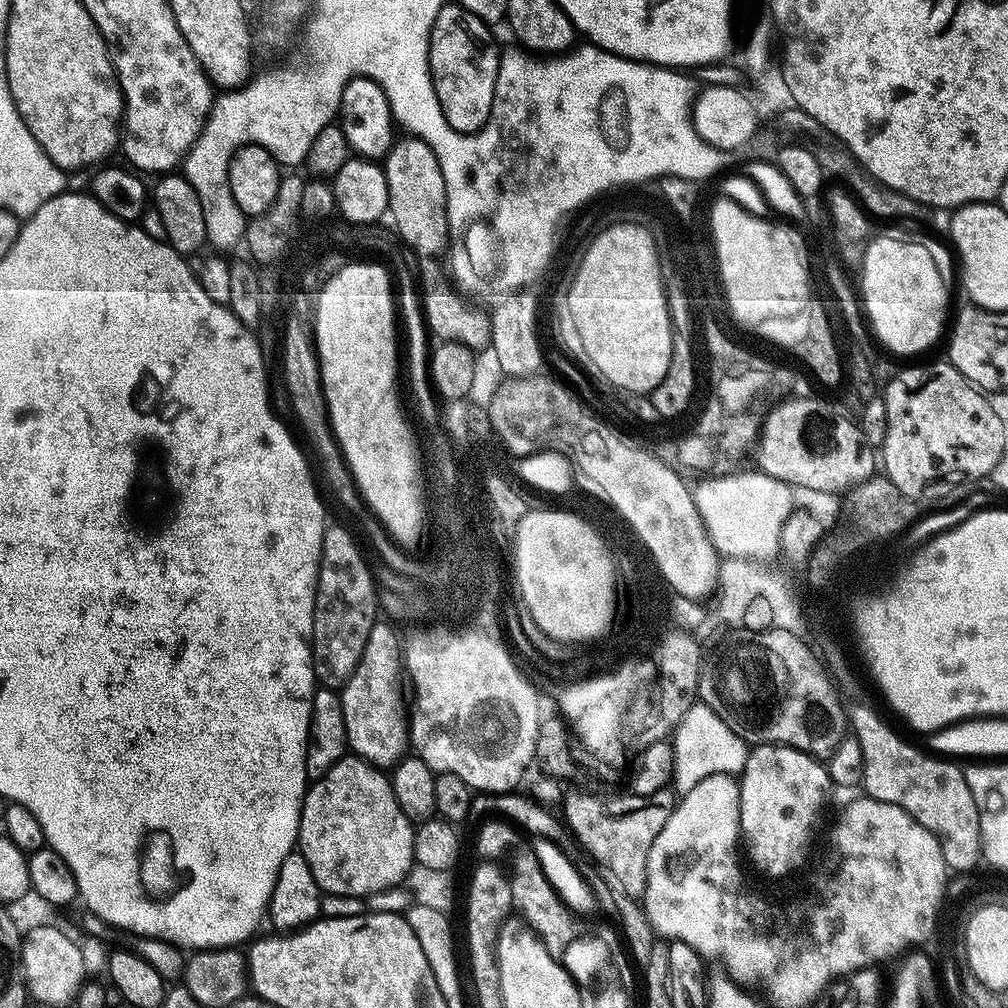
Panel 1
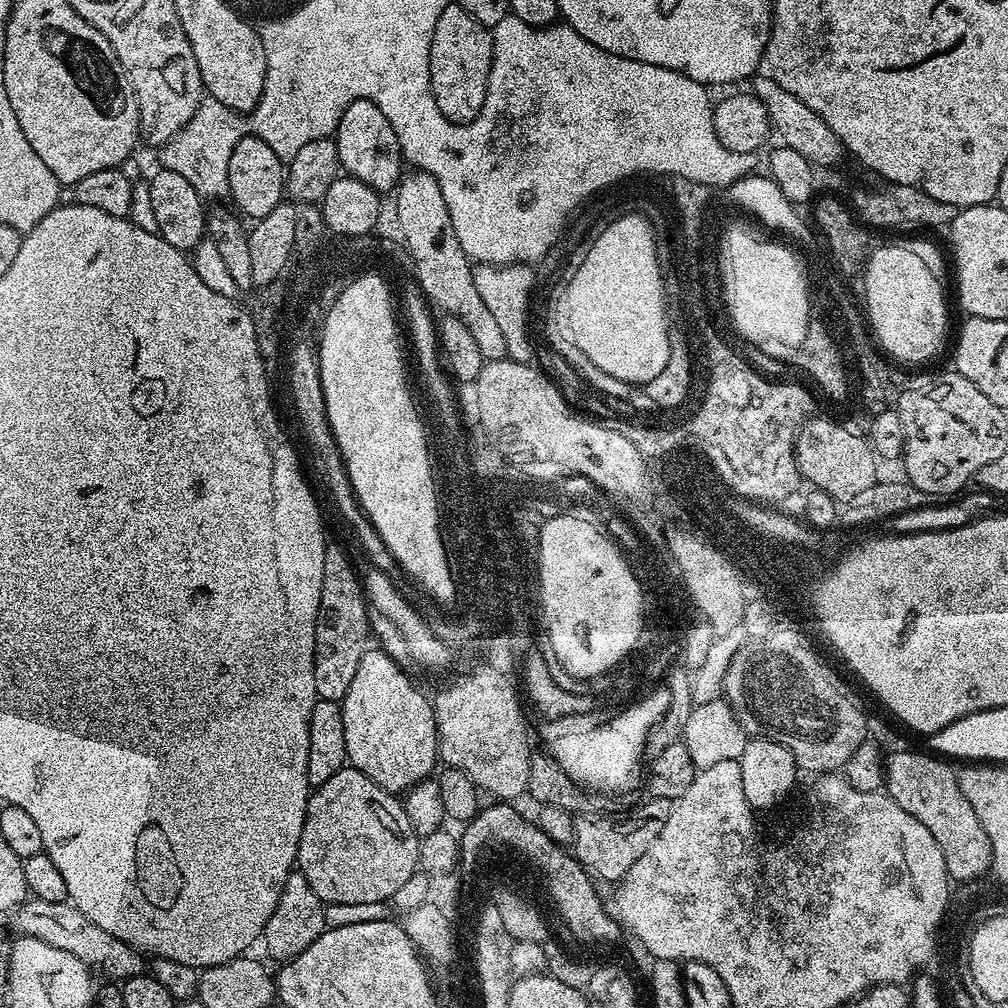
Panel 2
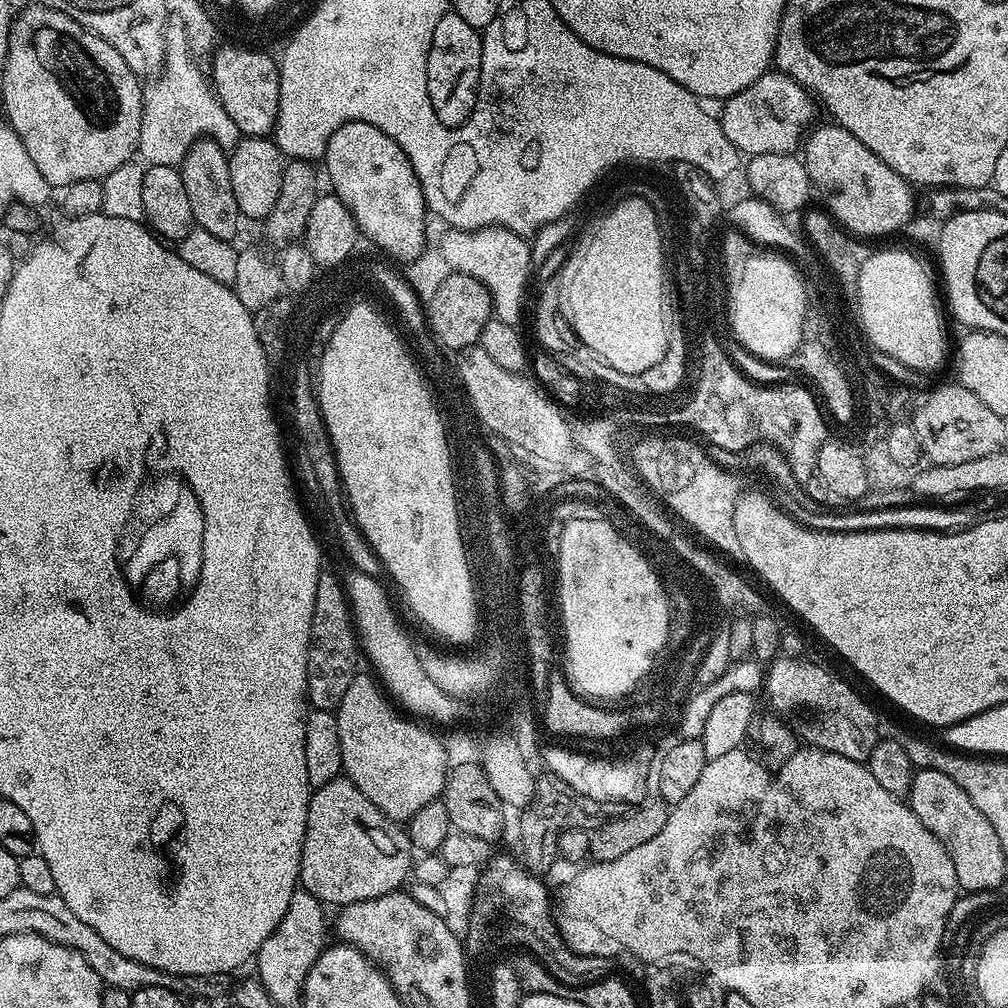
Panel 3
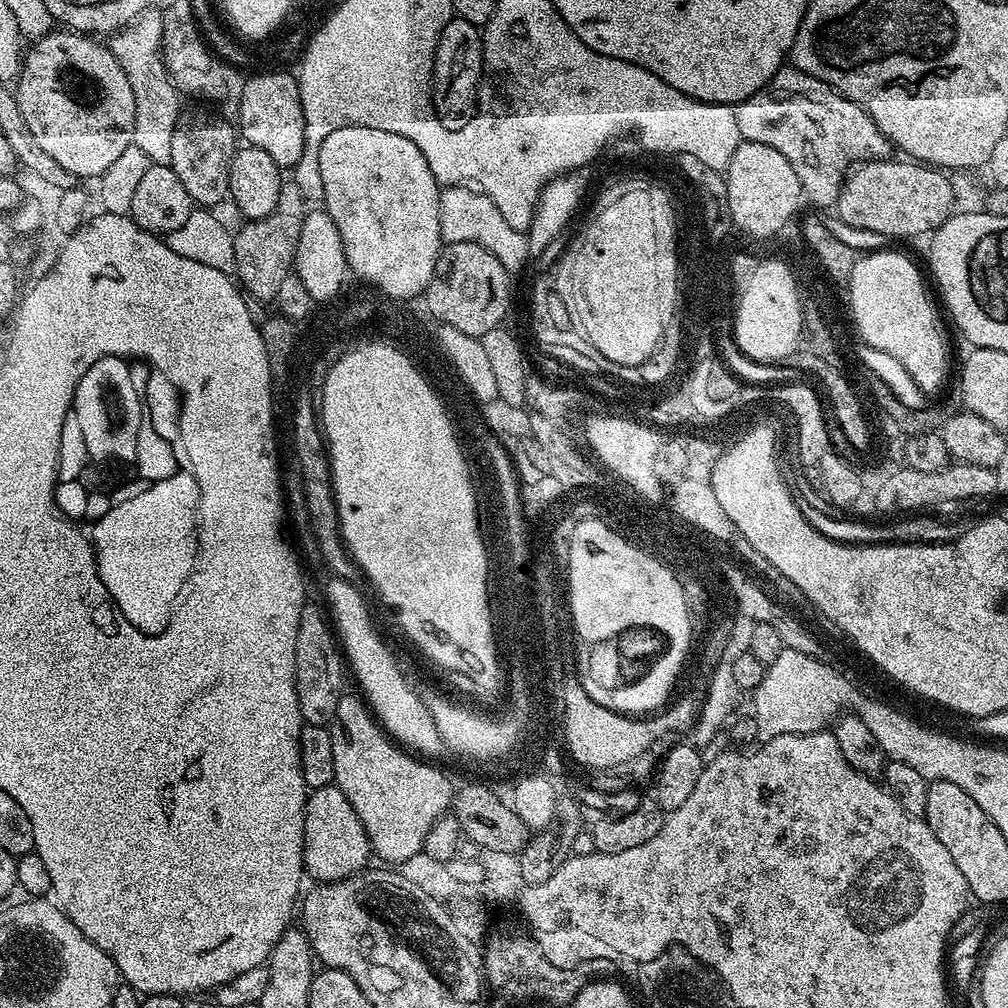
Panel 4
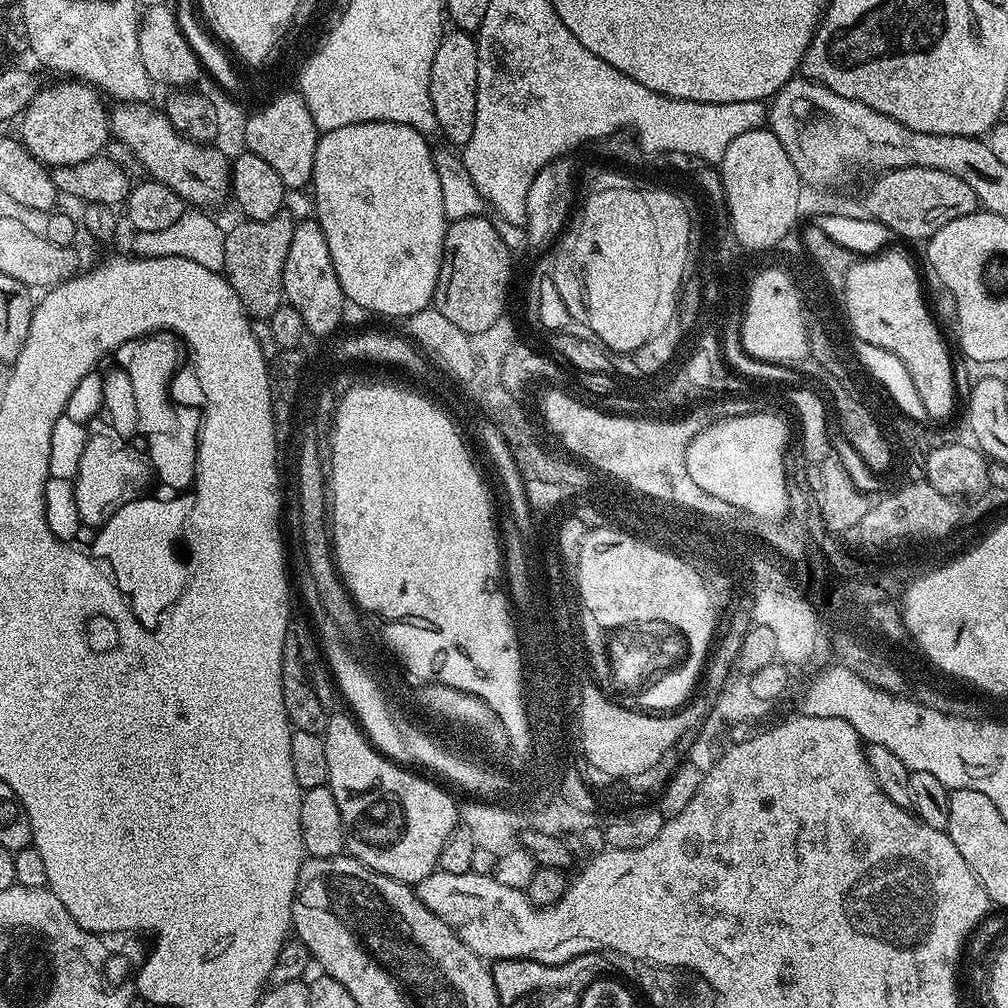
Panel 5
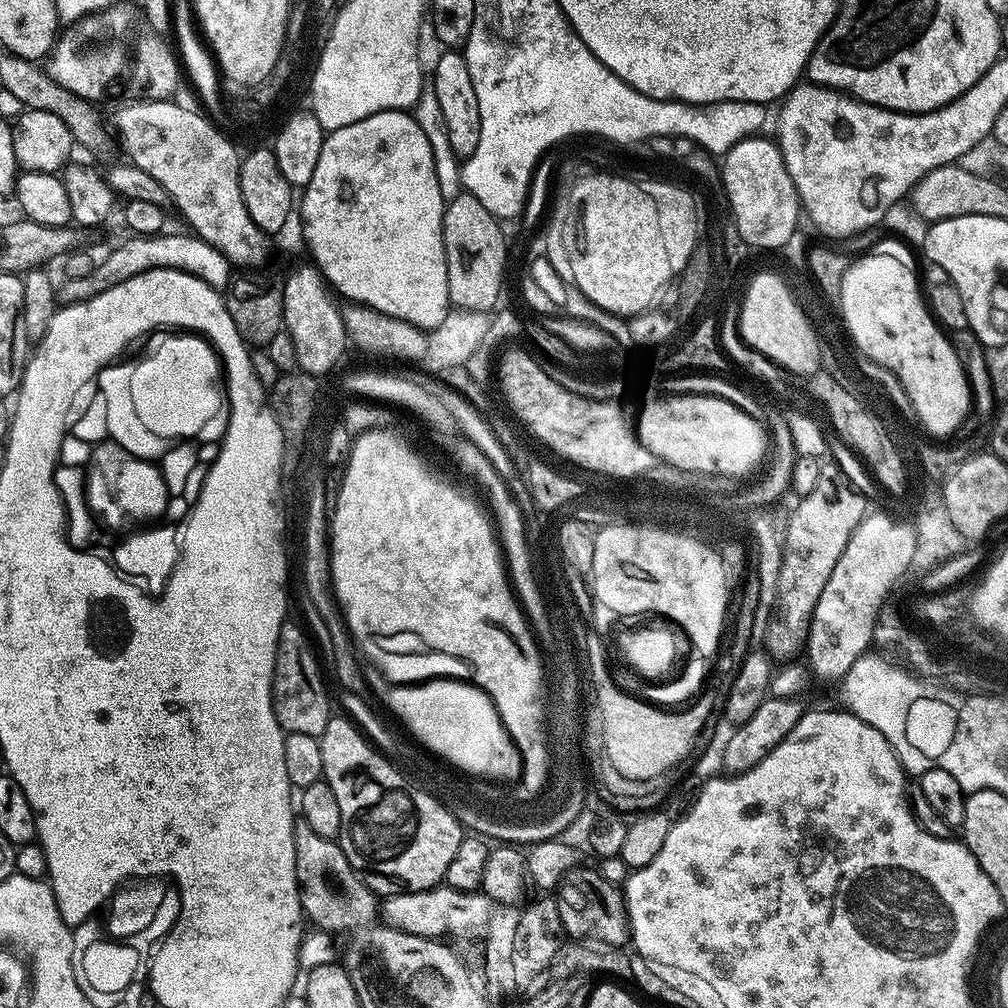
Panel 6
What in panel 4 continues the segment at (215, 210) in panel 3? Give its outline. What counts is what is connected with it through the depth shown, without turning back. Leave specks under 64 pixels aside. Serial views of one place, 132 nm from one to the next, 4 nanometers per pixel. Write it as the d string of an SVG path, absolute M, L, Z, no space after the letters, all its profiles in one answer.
M185 111L176 121L174 134L170 134L170 164L193 205L211 206L229 199L230 162L238 147L238 132L228 120L212 112Z

